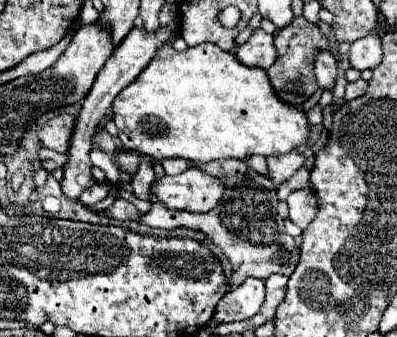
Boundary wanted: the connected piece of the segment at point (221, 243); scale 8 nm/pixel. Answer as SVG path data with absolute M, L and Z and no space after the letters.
M234 158L198 164L198 168L226 182L224 196L212 212L194 214L194 212L170 210L170 208L164 208L164 204L156 202L152 204L152 210L140 218L140 222L144 222L150 228L162 228L162 230L174 230L184 226L184 228L200 230L206 236L210 236L212 242L228 256L232 264L234 272L232 272L230 290L240 284L236 276L244 276L244 280L246 278L264 280L270 274L290 276L296 268L296 242L290 234L286 236L284 220L276 212L278 196L272 180L248 168L242 160L234 160Z

